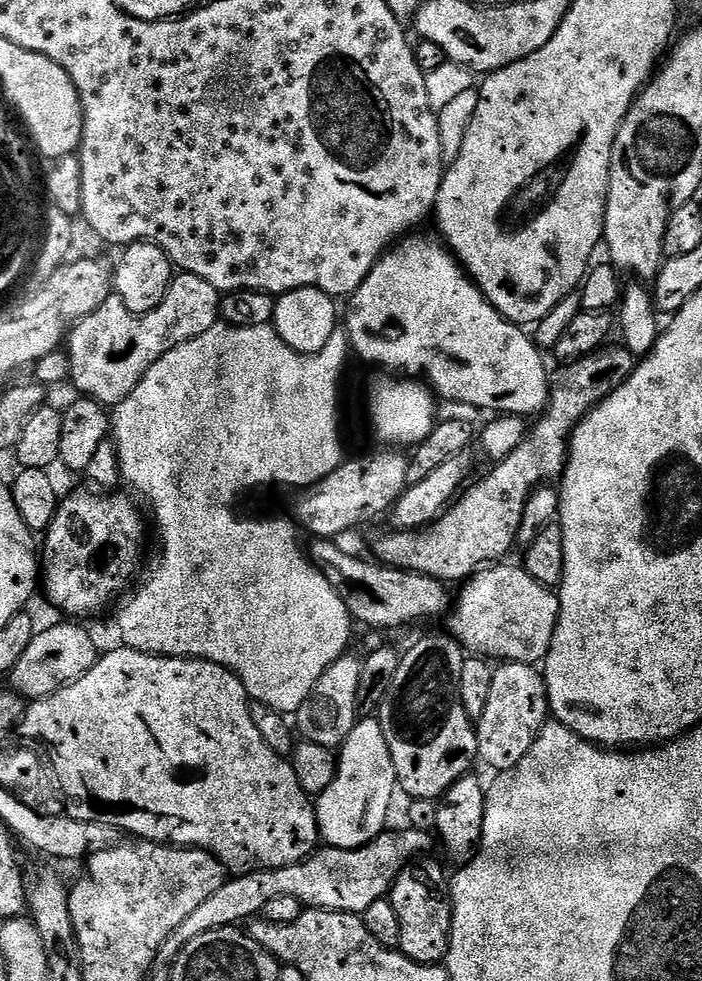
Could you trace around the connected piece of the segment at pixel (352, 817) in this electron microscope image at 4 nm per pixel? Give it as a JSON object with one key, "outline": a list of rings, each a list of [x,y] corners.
{"outline":[[[371,716],[357,721],[339,749],[335,778],[315,801],[323,843],[332,848],[358,849],[380,836],[385,831],[389,799],[396,780],[393,755],[379,719]]]}

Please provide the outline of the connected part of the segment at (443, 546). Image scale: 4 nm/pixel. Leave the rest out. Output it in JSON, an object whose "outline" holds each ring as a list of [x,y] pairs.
{"outline":[[[601,347],[590,356],[581,356],[579,360],[565,363],[560,366],[564,368],[558,369],[557,372],[555,369],[550,380],[548,407],[535,421],[537,424],[533,428],[531,425],[523,442],[509,456],[493,463],[496,465],[493,466],[492,472],[486,473],[472,489],[469,487],[447,511],[437,516],[431,524],[419,530],[395,530],[396,532],[382,533],[372,544],[373,550],[376,551],[375,559],[379,563],[388,565],[389,568],[403,568],[405,572],[426,574],[433,576],[435,580],[445,582],[451,582],[451,580],[463,582],[480,571],[481,568],[503,561],[507,557],[504,555],[512,547],[517,547],[522,526],[522,514],[526,510],[526,502],[532,496],[532,491],[541,487],[545,482],[552,482],[552,479],[555,481],[557,478],[563,477],[564,468],[568,462],[572,431],[580,425],[581,420],[593,408],[597,408],[608,395],[614,390],[618,390],[618,386],[622,386],[629,374],[636,368],[637,357],[629,353],[626,347],[608,347]]]}

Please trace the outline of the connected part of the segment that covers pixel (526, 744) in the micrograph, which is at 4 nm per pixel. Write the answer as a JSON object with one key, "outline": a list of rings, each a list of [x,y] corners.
{"outline":[[[501,663],[492,674],[490,699],[486,701],[486,710],[482,710],[482,718],[474,724],[480,751],[479,759],[485,760],[496,774],[518,766],[518,762],[526,758],[530,746],[534,746],[536,737],[544,729],[544,725],[549,723],[549,720],[548,687],[544,684],[543,675],[531,664]]]}

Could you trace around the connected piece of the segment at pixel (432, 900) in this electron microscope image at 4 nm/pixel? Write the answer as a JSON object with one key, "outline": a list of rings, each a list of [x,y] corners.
{"outline":[[[420,858],[404,865],[392,884],[390,899],[394,914],[398,914],[399,951],[419,964],[440,964],[448,954],[448,939],[452,929],[450,884],[436,860]]]}

